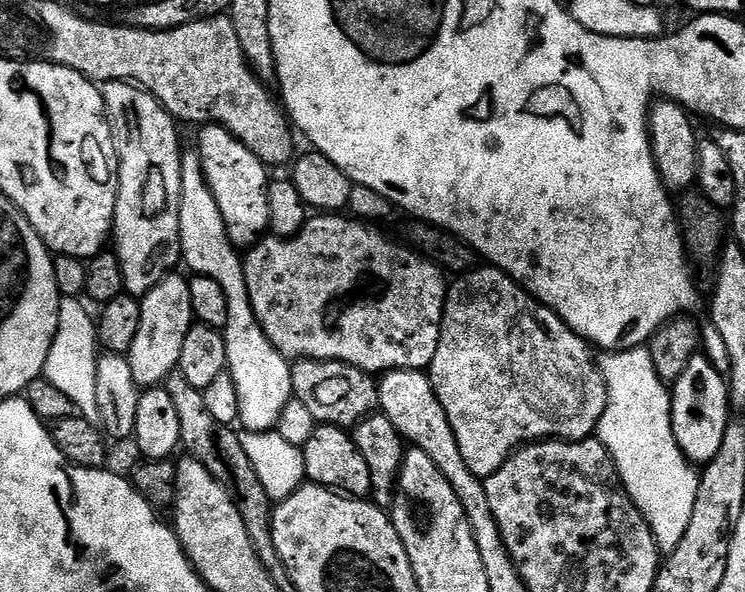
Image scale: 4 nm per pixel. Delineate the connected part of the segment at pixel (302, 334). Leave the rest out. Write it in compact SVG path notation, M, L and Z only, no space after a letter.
M317 215L317 220L316 217L309 219L304 229L288 240L283 240L280 236L269 235L267 238L257 240L251 248L247 249L246 255L243 257L246 290L250 290L250 306L254 306L254 314L258 318L266 338L270 338L273 346L290 362L297 360L341 360L343 364L349 364L373 374L427 369L428 363L434 358L434 350L438 350L438 338L444 317L444 303L450 287L445 273L441 272L438 265L430 262L419 251L413 250L403 243L400 245L395 244L392 240L387 240L378 229L372 228L376 226L357 222L355 219L352 219L353 221L347 220L344 216L346 215Z

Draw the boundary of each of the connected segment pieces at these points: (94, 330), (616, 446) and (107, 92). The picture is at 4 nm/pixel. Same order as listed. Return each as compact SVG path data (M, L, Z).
M64 298L58 310L58 330L50 346L42 376L74 402L77 413L85 420L99 421L96 362L98 359L98 324L88 313L85 301L80 298Z
M644 346L631 348L625 352L604 352L598 363L600 373L606 382L608 401L595 435L612 456L624 491L646 518L658 550L662 554L673 552L678 542L682 542L686 526L690 526L690 514L694 514L694 498L698 498L700 477L697 469L688 463L674 438L669 385L662 383L658 378L658 370L654 370L654 358Z
M112 80L103 85L104 106L110 117L112 138L120 157L120 189L116 199L114 221L114 251L122 266L124 291L129 296L142 298L164 276L181 263L180 255L180 136L176 133L177 121L143 88L123 80Z

